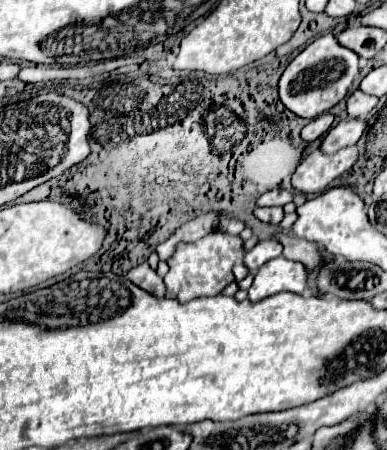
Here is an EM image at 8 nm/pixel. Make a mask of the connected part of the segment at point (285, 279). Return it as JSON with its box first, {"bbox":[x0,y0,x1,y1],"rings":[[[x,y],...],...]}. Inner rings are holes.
{"bbox":[249,257,309,301],"rings":[[[275,257],[273,261],[267,261],[265,267],[259,267],[253,285],[249,287],[249,299],[259,301],[281,291],[303,293],[307,275],[309,273],[301,263],[289,261],[285,257]]]}

